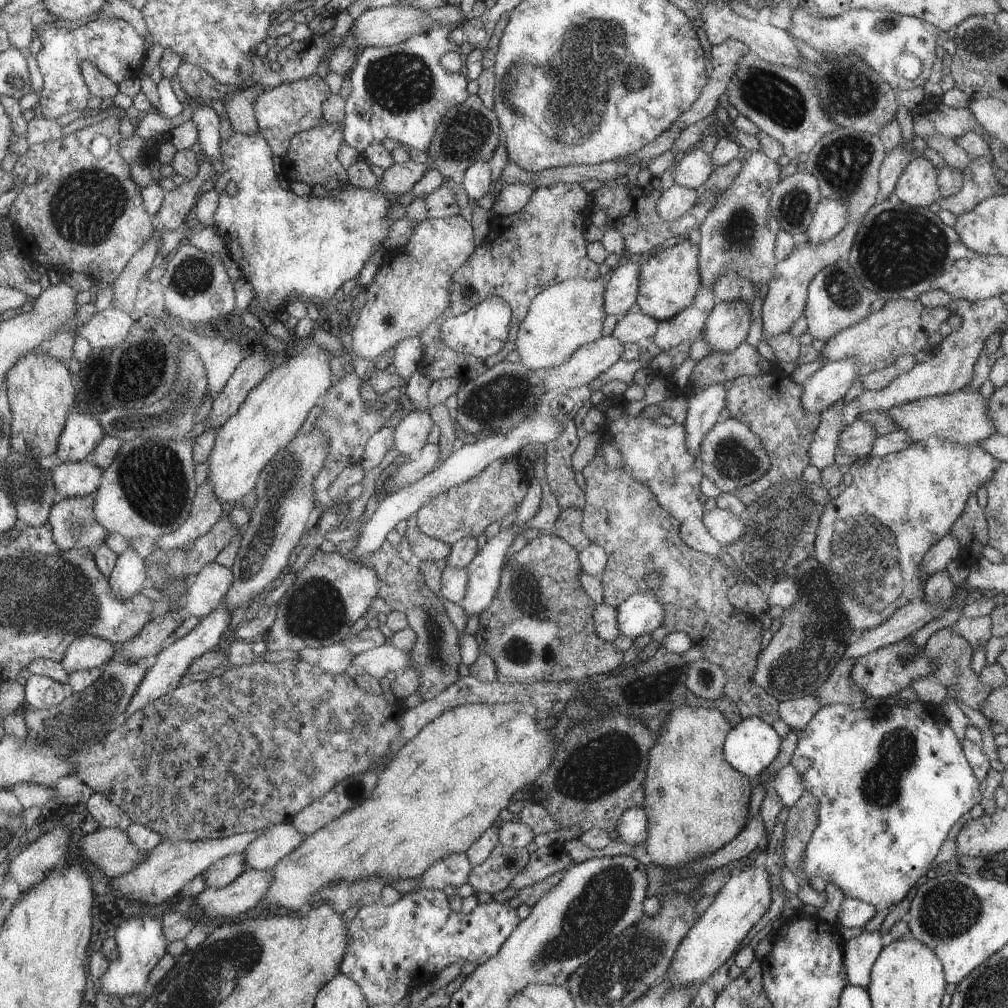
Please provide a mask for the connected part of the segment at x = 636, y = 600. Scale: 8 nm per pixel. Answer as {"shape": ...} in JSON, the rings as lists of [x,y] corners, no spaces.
{"shape":[[[634,592],[617,607],[618,629],[628,638],[652,634],[665,622],[665,606],[646,592]]]}

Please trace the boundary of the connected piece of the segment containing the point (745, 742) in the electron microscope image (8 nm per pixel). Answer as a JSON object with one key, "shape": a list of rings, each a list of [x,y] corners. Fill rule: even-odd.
{"shape":[[[757,717],[742,719],[726,736],[725,760],[744,776],[762,776],[777,759],[780,738],[772,726]]]}

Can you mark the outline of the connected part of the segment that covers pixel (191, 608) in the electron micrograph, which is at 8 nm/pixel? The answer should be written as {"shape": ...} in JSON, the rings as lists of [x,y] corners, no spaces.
{"shape":[[[210,563],[187,584],[183,611],[187,615],[202,619],[225,601],[232,587],[234,576],[231,568]]]}

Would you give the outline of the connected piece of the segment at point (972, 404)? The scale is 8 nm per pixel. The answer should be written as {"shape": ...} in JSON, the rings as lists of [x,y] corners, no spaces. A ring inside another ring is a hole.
{"shape":[[[963,389],[950,394],[900,404],[900,406],[890,408],[886,414],[890,418],[894,418],[898,429],[904,430],[912,438],[912,443],[930,437],[941,437],[957,444],[974,445],[996,433],[994,420],[990,420],[990,416],[988,416],[988,410],[990,410],[988,404],[990,404],[990,400],[984,398],[978,391],[968,392]]]}

